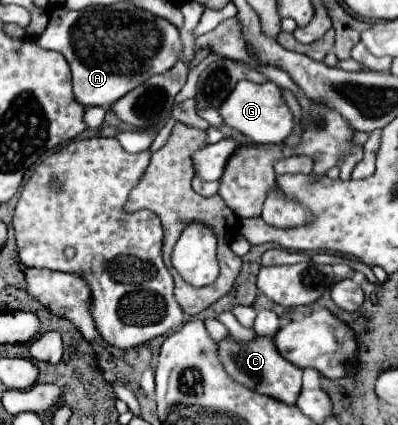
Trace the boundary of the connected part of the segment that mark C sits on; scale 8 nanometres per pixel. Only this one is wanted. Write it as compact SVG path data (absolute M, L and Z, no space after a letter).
M229 334L217 342L217 354L225 372L229 372L235 382L243 384L245 388L251 388L253 392L295 404L301 390L301 368L285 362L269 336L255 336L253 340L235 340Z

